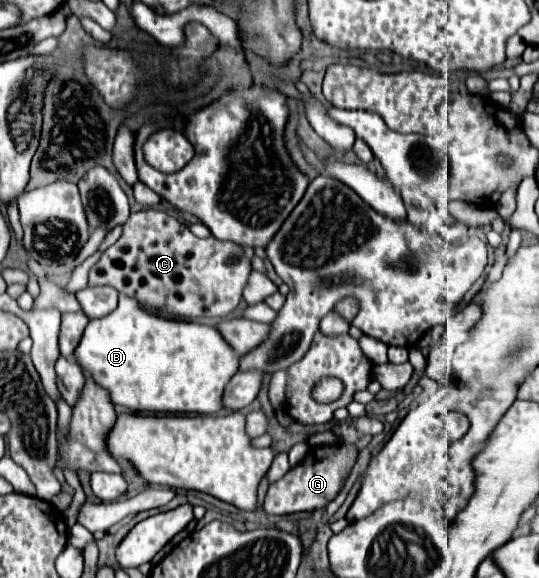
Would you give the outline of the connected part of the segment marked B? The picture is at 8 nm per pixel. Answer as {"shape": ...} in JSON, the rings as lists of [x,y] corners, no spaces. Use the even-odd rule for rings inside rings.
{"shape":[[[120,296],[118,308],[108,316],[88,322],[84,336],[74,350],[74,356],[92,380],[108,390],[114,406],[124,406],[128,412],[166,412],[166,414],[216,414],[222,410],[220,398],[226,382],[238,372],[238,354],[218,336],[218,330],[206,324],[166,320],[148,314],[136,300]]]}

